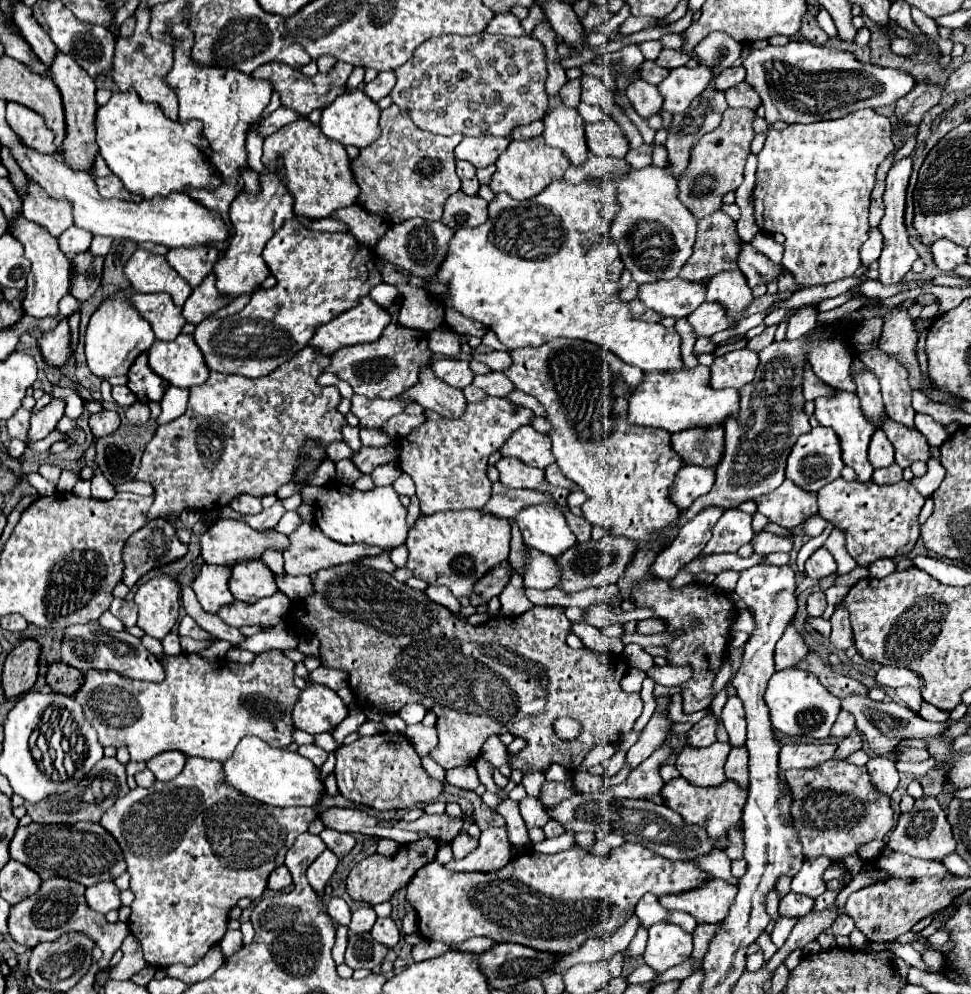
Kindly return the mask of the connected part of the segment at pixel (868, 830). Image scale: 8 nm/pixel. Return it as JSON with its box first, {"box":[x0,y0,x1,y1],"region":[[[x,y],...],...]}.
{"box":[785,761,895,863],"region":[[[827,761],[827,765],[819,765],[819,769],[785,771],[785,779],[793,791],[791,817],[795,833],[807,859],[825,855],[841,863],[845,857],[857,853],[861,845],[873,839],[883,841],[895,825],[891,797],[871,783],[871,775],[865,767]]]}

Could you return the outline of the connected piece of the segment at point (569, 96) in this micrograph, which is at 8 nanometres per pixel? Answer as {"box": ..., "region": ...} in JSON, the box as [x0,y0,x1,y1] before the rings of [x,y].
{"box":[559,78,581,108],"region":[[[579,78],[568,80],[568,83],[561,89],[559,95],[565,105],[577,108],[581,103],[581,84],[579,82]]]}

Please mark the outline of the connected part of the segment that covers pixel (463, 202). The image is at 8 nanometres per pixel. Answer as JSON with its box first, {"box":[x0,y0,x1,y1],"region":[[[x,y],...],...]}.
{"box":[441,191,487,229],"region":[[[463,191],[453,193],[445,207],[441,223],[453,229],[461,227],[479,227],[487,221],[487,201],[479,195],[465,195]]]}

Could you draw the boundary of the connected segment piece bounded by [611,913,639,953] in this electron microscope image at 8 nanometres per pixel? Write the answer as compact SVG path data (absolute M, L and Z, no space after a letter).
M633 913L633 915L629 915L629 917L625 919L625 923L623 923L615 933L613 933L613 937L611 937L613 953L623 951L623 949L627 949L627 947L629 947L631 939L635 937L637 927L639 927L639 919L637 919L637 917L635 917L635 913Z

